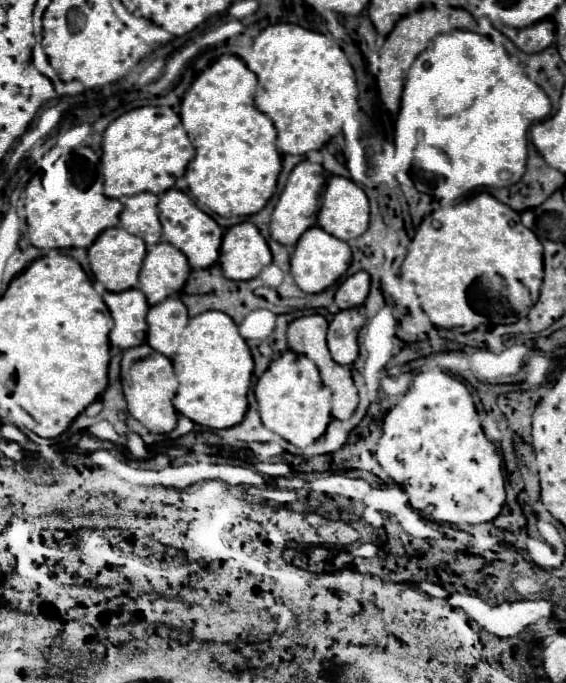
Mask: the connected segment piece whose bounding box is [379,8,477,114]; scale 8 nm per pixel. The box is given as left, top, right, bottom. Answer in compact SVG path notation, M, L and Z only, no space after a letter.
M421 8L417 12L411 12L409 16L403 16L395 28L391 30L391 34L387 36L383 48L379 50L381 62L379 62L379 92L381 92L381 100L387 106L387 110L391 114L399 112L399 104L401 104L401 92L403 92L403 84L405 84L405 74L411 68L413 60L417 58L417 54L421 54L429 40L433 40L437 34L445 34L445 32L453 32L453 30L477 30L477 24L473 20L473 16L467 10L461 8L453 8L451 14L441 14L435 8Z

